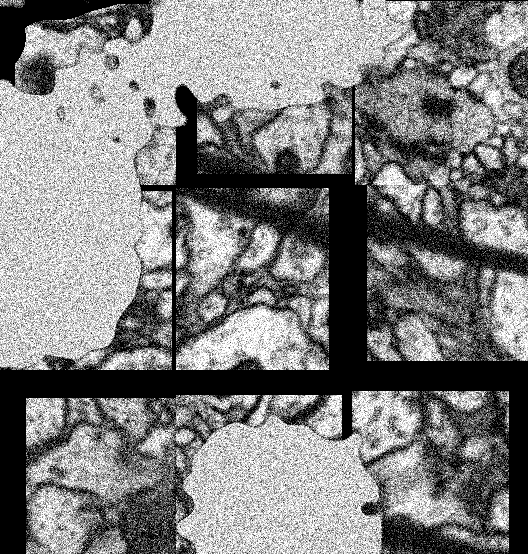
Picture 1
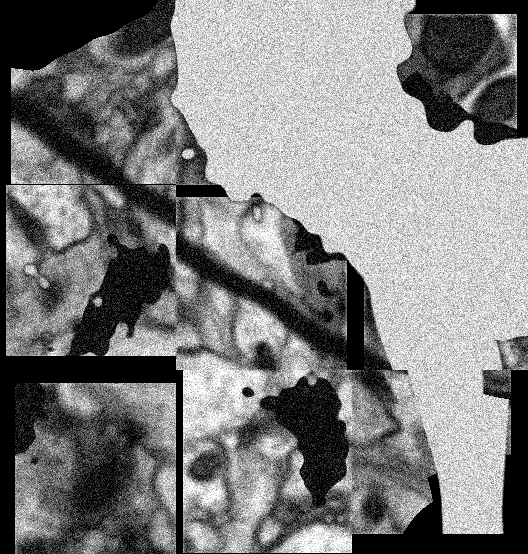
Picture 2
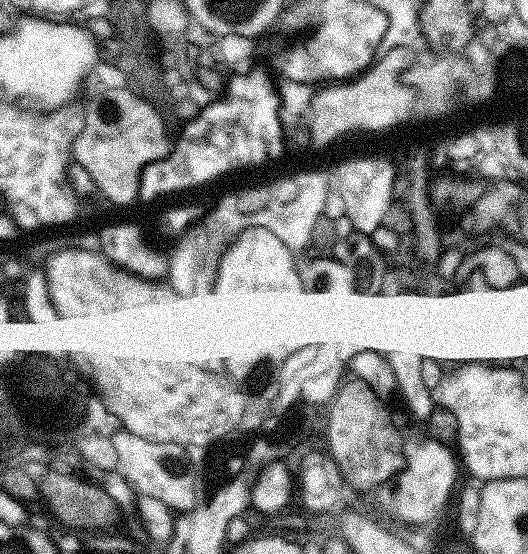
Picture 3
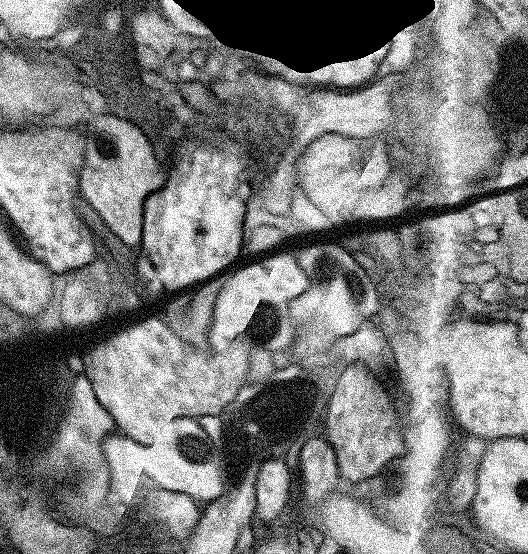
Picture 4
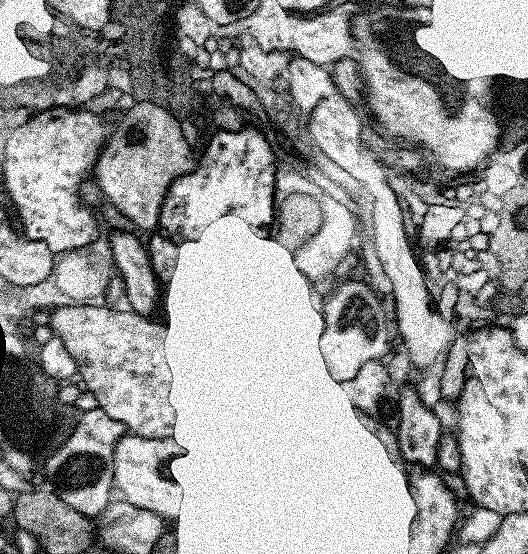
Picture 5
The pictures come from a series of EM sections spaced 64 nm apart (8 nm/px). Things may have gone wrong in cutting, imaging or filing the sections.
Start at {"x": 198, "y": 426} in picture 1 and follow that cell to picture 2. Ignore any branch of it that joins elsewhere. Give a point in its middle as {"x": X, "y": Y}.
{"x": 133, "y": 113}

